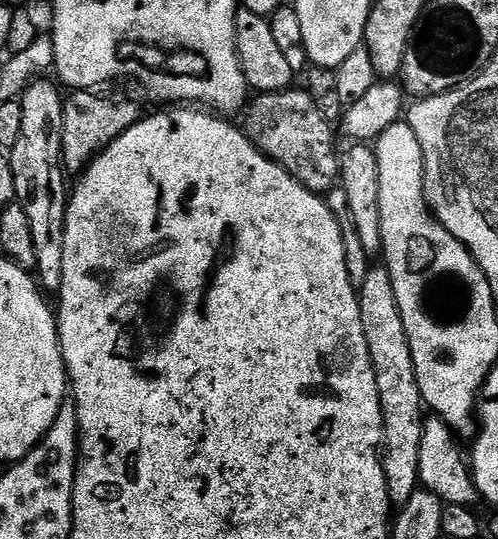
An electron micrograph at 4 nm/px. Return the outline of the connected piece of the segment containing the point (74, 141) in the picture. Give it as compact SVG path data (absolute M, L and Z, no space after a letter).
M76 89L65 98L64 116L62 117L62 153L64 154L65 172L83 172L84 168L100 152L109 147L126 129L140 122L142 112L132 99L111 99L108 95L95 95L92 89Z

